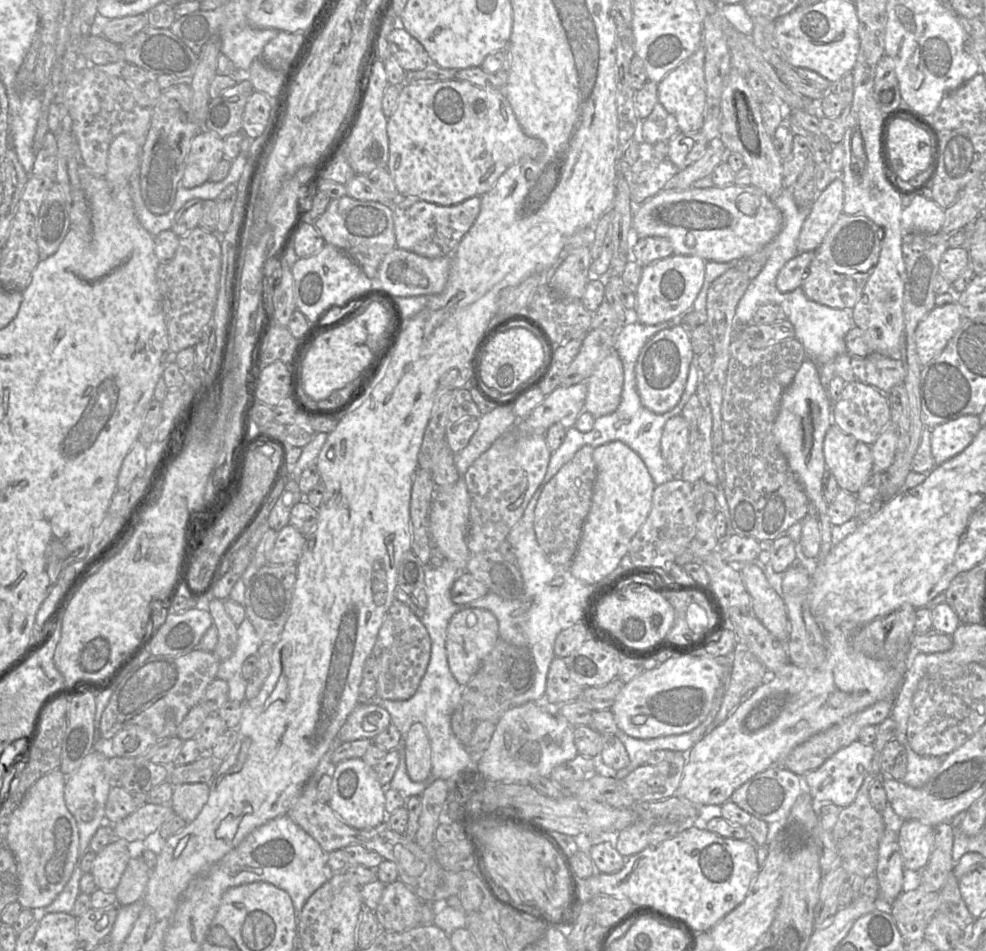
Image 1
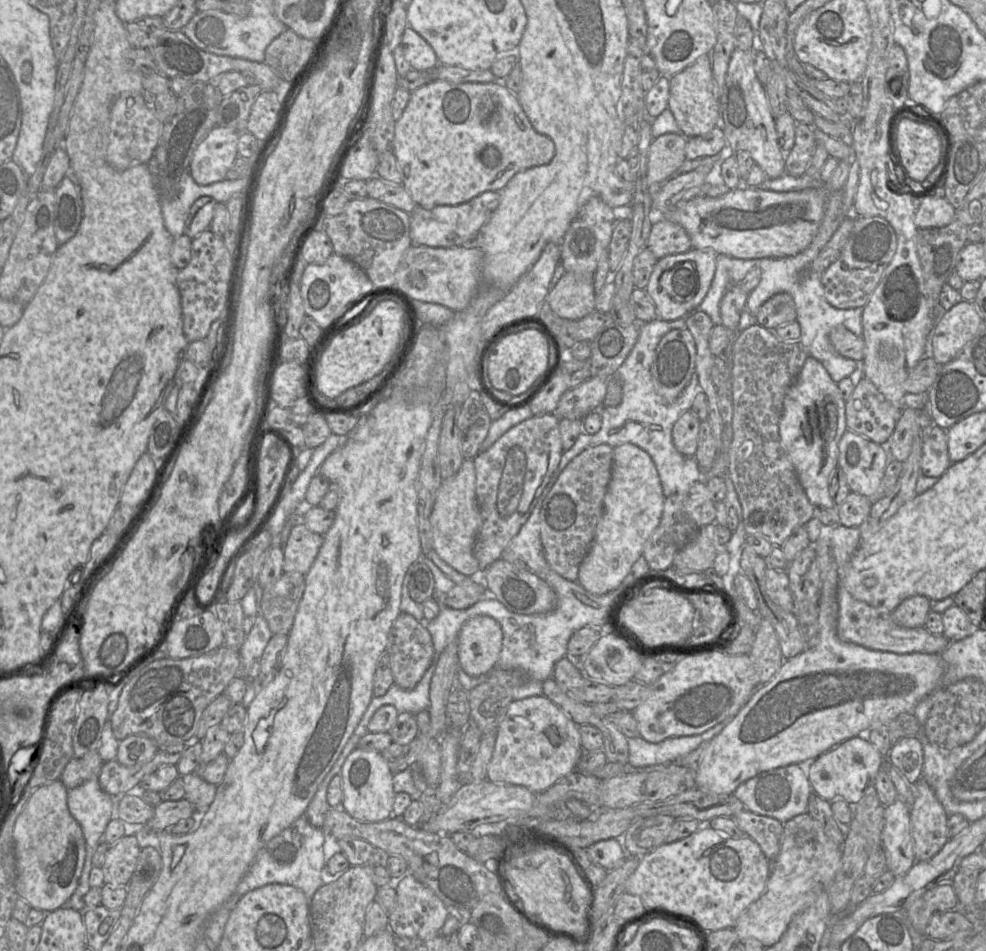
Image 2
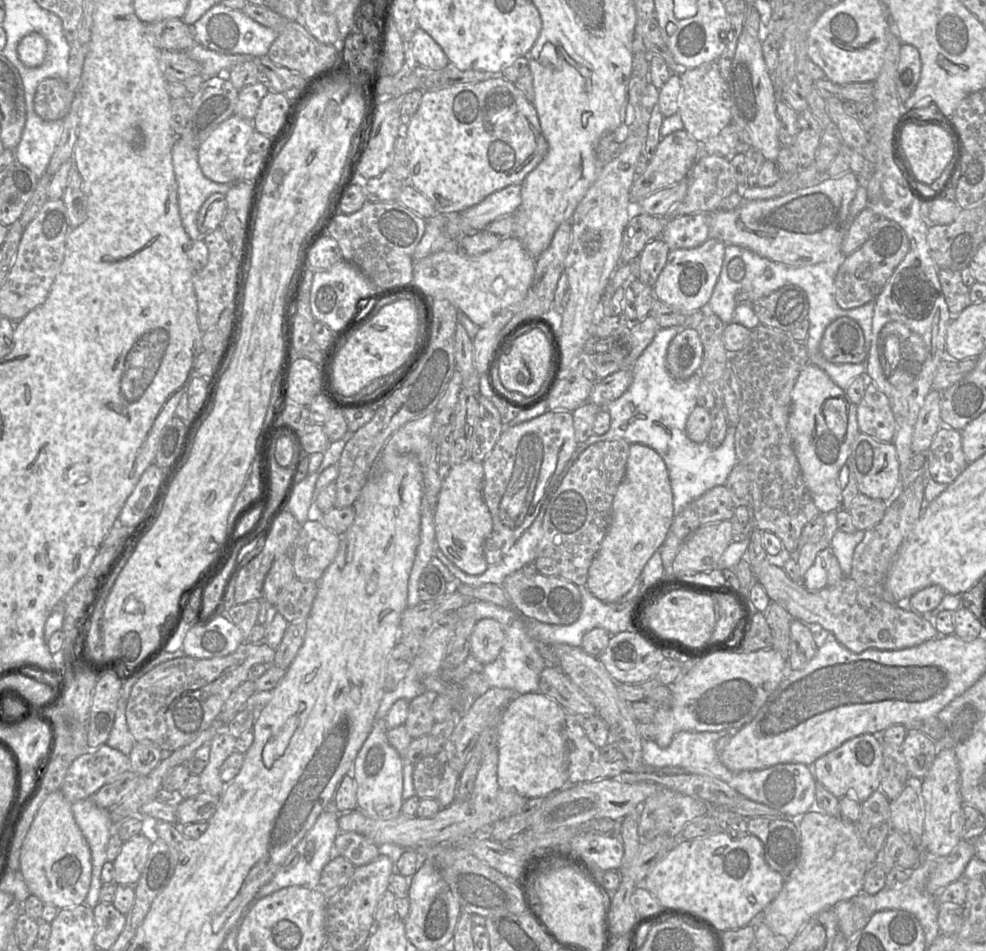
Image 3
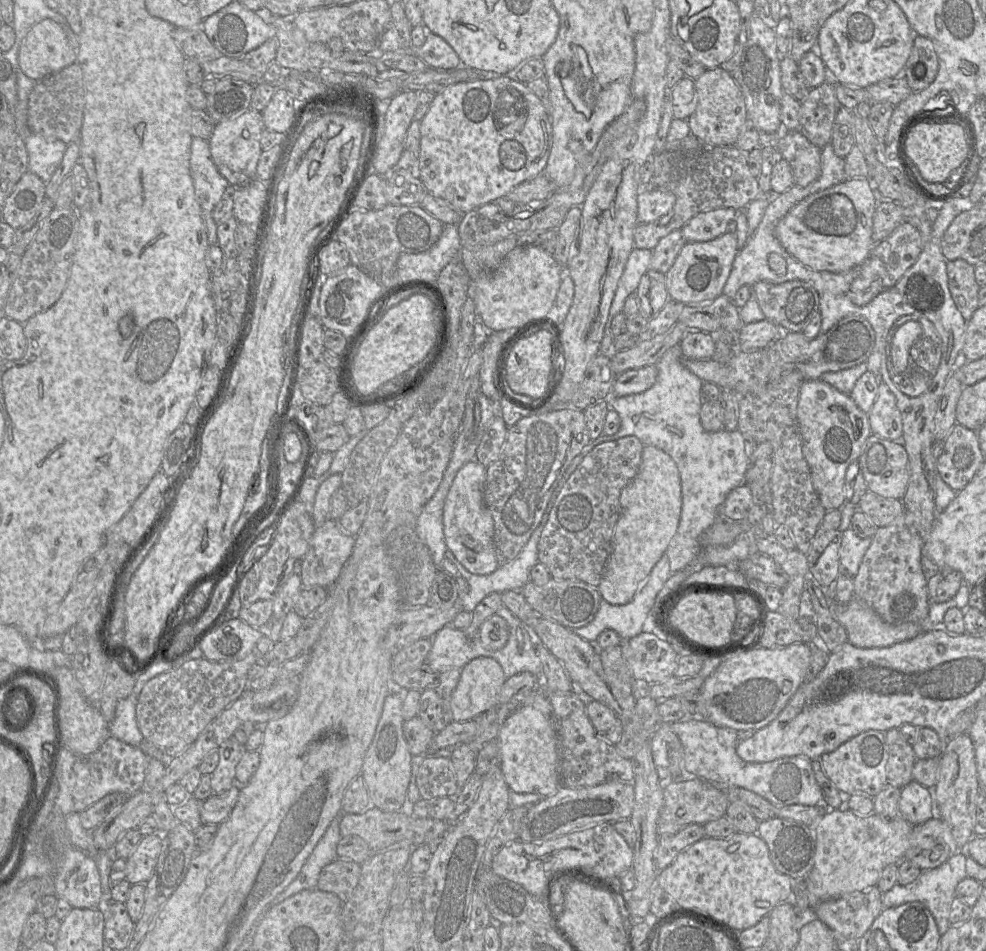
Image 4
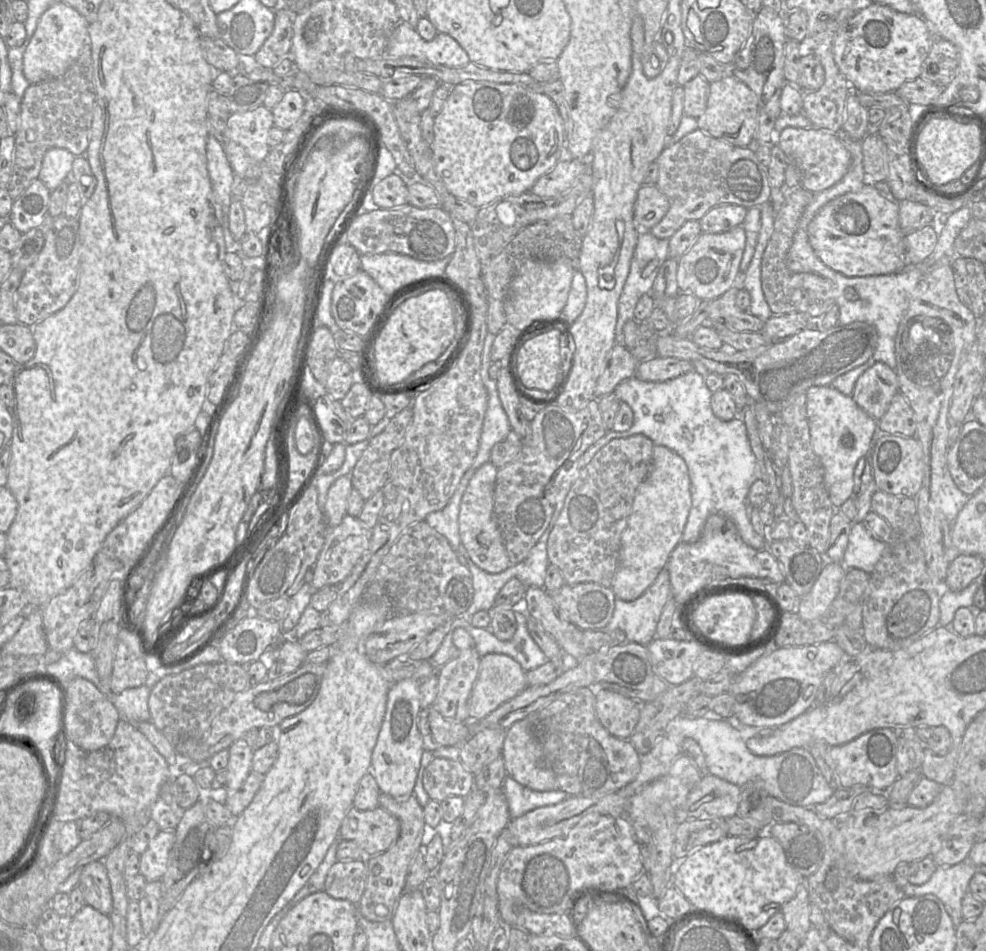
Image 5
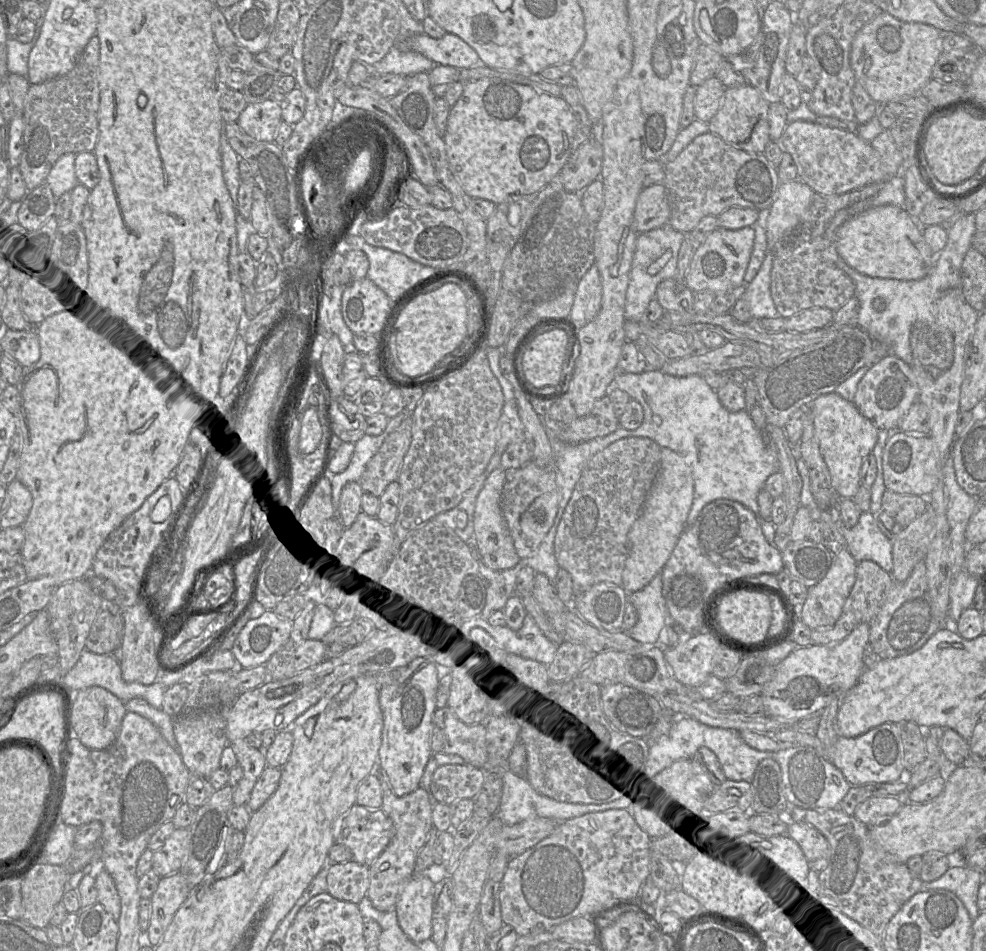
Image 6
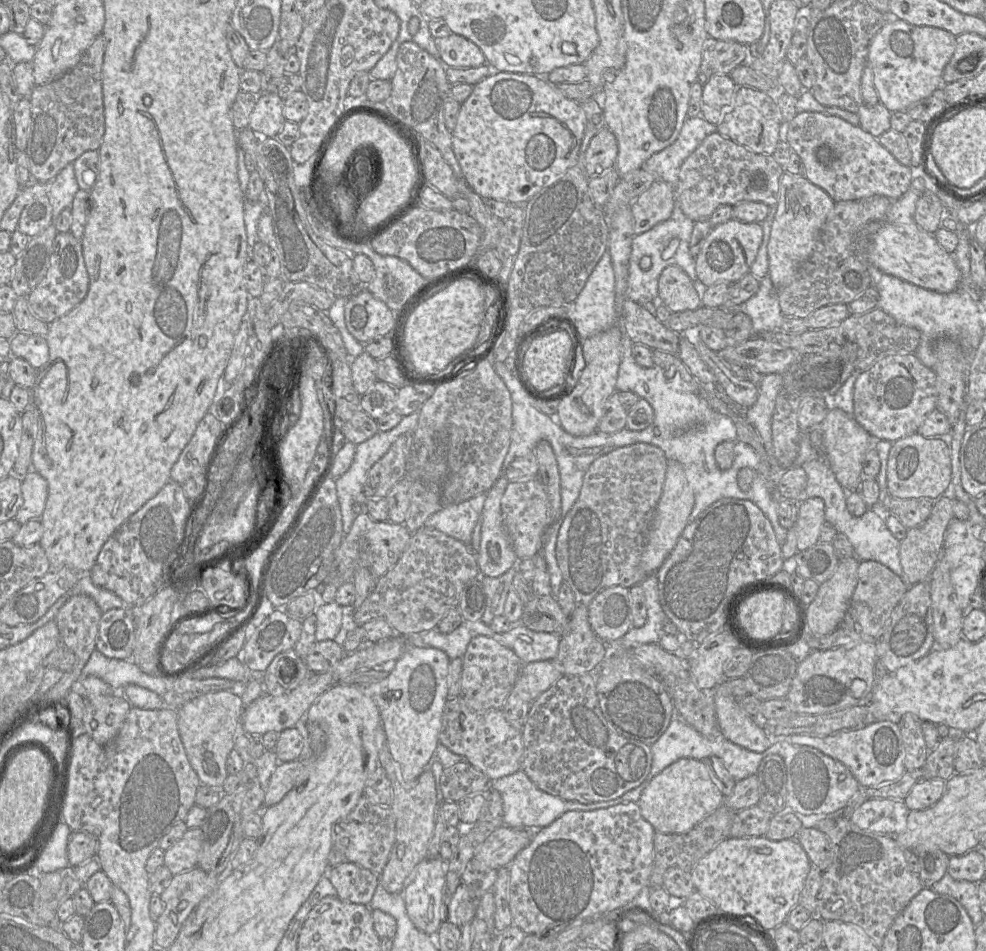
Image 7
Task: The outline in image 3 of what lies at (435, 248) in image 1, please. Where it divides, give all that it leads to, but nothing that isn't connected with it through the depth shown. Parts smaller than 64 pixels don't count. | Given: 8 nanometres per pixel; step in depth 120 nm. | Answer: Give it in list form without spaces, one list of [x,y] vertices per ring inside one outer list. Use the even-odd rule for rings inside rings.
[[[521,185],[507,186],[458,214],[443,214],[448,217],[447,234],[460,238],[466,233],[483,230],[494,220],[515,213],[520,205]]]

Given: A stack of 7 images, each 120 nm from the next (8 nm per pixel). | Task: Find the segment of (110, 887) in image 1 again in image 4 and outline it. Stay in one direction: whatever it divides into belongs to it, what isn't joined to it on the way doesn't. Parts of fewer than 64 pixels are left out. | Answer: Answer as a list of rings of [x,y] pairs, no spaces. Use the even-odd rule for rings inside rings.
[[[145,835],[136,851],[127,858],[126,878],[131,885],[147,883],[162,849],[162,839],[156,835]]]

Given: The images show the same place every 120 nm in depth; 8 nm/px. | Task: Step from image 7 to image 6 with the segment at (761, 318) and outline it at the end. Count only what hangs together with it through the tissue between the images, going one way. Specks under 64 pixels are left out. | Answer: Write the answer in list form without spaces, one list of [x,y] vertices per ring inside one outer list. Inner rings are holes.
[[[767,247],[765,259],[764,259],[758,273],[756,274],[756,276],[753,278],[753,280],[751,282],[746,284],[746,293],[743,297],[746,300],[746,302],[748,303],[749,312],[750,312],[752,318],[760,319],[760,318],[778,318],[778,317],[781,317],[779,315],[776,307],[775,307],[775,304],[773,302],[773,299],[772,299],[771,293],[770,293],[772,262],[773,262],[773,253],[768,252],[768,247]]]

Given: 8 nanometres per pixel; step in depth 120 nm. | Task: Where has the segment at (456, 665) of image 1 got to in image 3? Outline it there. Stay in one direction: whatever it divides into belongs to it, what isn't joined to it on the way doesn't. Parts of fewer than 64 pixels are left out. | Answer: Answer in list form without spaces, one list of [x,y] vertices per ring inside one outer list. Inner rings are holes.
[[[493,619],[478,620],[470,636],[470,655],[486,665],[499,655],[504,644],[504,633]]]

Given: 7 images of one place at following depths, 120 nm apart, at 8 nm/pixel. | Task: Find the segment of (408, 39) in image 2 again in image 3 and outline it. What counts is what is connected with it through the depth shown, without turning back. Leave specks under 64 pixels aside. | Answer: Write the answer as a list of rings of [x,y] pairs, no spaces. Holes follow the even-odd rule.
[[[419,27],[413,33],[412,47],[414,57],[420,66],[439,70],[450,63],[437,42]]]

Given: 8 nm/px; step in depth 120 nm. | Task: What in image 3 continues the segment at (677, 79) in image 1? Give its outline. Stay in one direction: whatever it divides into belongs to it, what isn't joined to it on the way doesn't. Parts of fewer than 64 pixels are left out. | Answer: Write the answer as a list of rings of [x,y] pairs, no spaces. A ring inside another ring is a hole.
[[[716,62],[683,69],[679,76],[681,90],[678,97],[678,114],[683,121],[684,130],[698,143],[704,143],[717,136],[731,123],[731,99],[727,81],[722,77]]]

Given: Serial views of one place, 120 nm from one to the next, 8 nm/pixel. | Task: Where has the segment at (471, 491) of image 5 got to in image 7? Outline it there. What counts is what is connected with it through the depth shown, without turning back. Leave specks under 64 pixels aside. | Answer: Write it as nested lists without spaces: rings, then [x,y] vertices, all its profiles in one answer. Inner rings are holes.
[[[502,475],[486,494],[481,515],[480,549],[477,553],[480,576],[499,577],[518,563],[501,511],[501,499],[508,483],[509,480]]]

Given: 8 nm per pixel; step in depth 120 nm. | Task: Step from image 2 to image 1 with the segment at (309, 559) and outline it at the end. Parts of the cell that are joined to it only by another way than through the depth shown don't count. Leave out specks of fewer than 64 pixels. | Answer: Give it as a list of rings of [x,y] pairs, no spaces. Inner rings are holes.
[[[288,524],[277,532],[273,549],[268,556],[269,564],[297,563],[302,556],[307,537]]]

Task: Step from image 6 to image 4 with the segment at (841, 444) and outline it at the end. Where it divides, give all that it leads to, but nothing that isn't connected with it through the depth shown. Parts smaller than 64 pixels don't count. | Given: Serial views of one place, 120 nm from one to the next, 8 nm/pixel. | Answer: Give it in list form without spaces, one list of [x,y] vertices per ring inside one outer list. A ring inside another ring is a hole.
[[[805,379],[800,387],[797,420],[802,437],[802,453],[810,468],[814,489],[827,511],[840,509],[846,503],[847,468],[859,458],[872,435],[868,414],[857,406],[850,395],[821,379]]]

